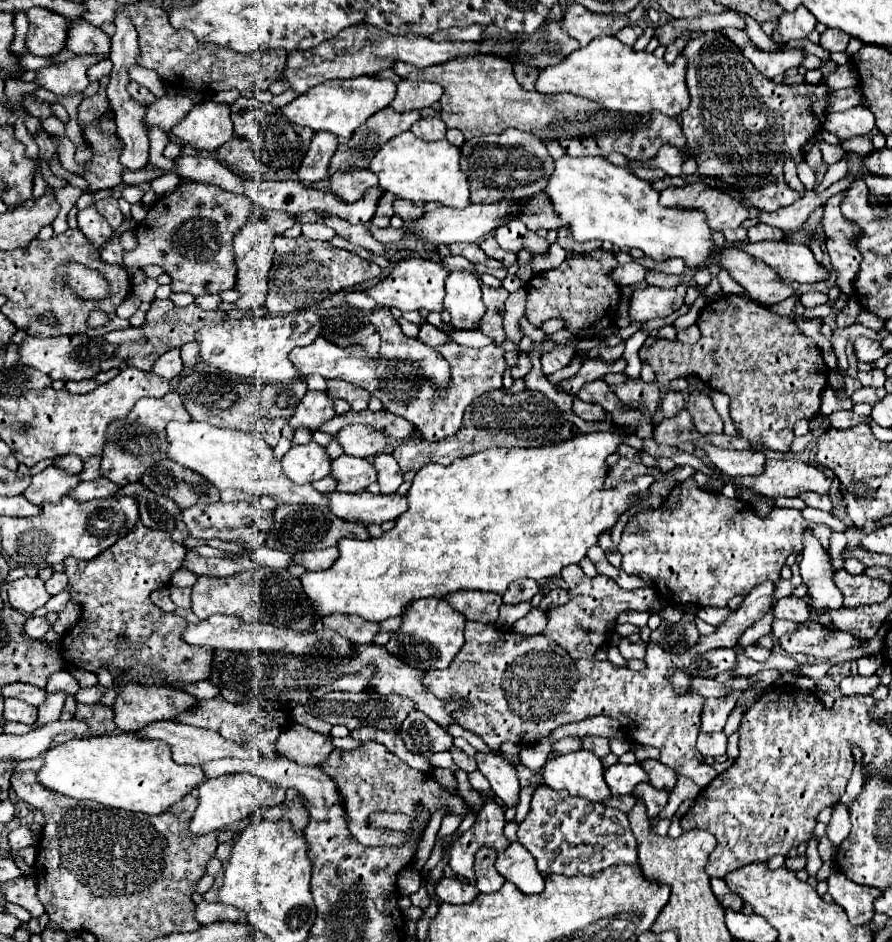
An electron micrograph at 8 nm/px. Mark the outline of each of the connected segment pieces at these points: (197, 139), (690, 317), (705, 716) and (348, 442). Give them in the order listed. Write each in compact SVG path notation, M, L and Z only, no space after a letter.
M216 102L196 104L184 120L180 120L172 134L198 150L218 150L232 138L230 108Z
M696 285L696 288L700 291L700 296L693 303L688 313L678 317L674 322L674 326L678 331L695 324L702 309L706 306L705 288L700 285Z
M737 690L728 694L728 698L708 698L702 710L702 730L704 732L720 732L728 720L728 714L736 705L739 694L744 691Z
M366 424L346 426L336 434L336 438L348 456L358 458L372 458L376 454L382 454L388 446L388 436Z

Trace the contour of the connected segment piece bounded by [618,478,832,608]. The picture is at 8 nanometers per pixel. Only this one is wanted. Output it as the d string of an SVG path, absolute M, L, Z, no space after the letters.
M694 478L684 480L674 486L662 508L647 508L631 517L622 532L618 550L622 554L622 570L626 574L644 572L652 578L658 588L658 594L668 604L682 606L718 606L724 608L730 598L736 594L746 596L760 582L780 580L780 570L790 554L802 554L802 534L810 530L826 550L830 550L832 530L826 524L808 522L800 510L774 508L768 518L758 518L748 502L738 498L726 498L722 494L712 494L698 488Z

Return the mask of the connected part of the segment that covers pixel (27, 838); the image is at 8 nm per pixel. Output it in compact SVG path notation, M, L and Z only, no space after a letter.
M20 826L20 828L12 830L8 840L10 840L12 850L22 850L22 848L28 848L28 846L36 844L36 838L34 838L34 834L32 834L32 830L28 826Z

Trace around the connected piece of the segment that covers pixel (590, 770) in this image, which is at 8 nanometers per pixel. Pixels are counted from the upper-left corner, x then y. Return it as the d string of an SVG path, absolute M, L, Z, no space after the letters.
M586 750L546 762L544 782L552 790L566 790L570 796L580 796L590 802L604 802L612 796L604 782L604 766L600 758Z

